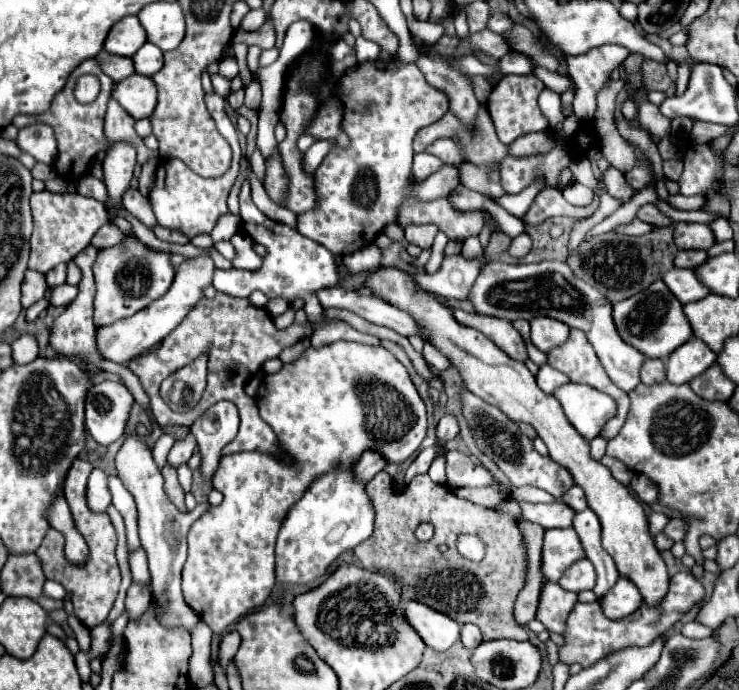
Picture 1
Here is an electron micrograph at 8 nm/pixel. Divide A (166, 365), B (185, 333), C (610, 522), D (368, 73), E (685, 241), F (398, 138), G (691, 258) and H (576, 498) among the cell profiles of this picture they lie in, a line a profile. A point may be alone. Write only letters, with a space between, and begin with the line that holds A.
A B
C
D F
E
G
H

